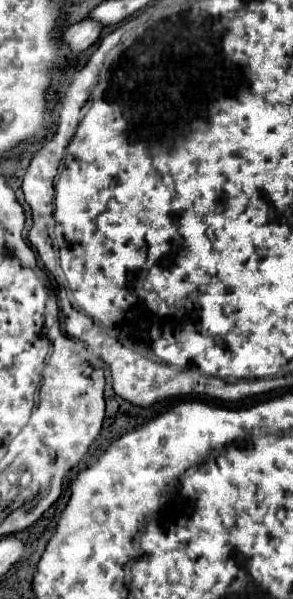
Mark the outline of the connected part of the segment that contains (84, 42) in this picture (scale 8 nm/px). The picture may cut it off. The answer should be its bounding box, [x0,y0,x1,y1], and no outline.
[64,18,104,52]

